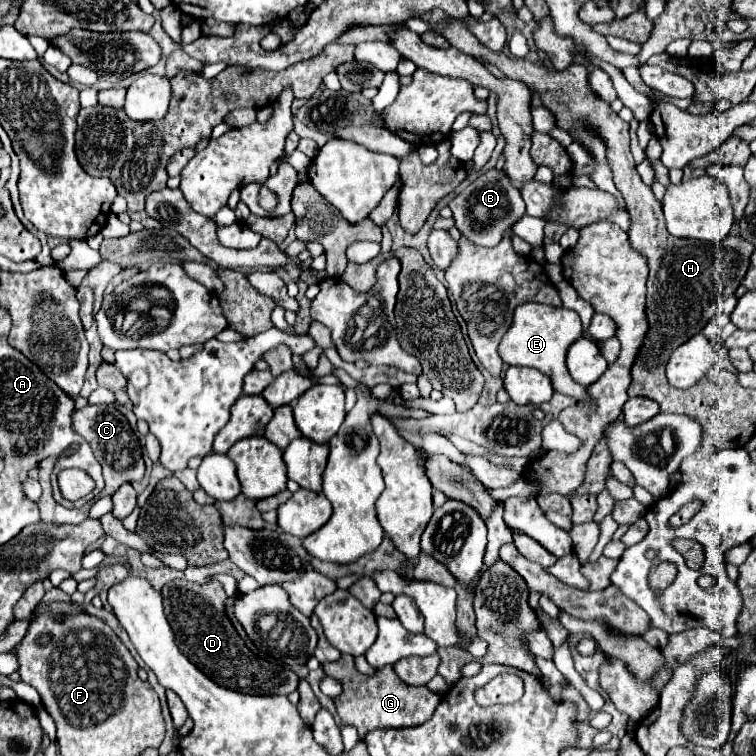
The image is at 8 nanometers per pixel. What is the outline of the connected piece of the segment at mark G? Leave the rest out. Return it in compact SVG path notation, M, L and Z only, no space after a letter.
M343 655L337 663L325 663L323 669L329 677L335 677L343 683L343 693L339 697L335 697L337 713L343 723L357 727L361 739L365 737L365 733L369 733L369 729L421 725L433 715L437 703L441 701L439 695L429 691L425 685L413 687L413 685L403 683L391 665L377 669L377 673L373 677L369 677L355 669L353 657Z

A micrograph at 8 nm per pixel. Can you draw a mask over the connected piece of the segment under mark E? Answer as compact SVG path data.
M533 301L523 303L521 307L517 307L517 311L513 315L513 323L501 339L499 355L509 365L525 365L525 367L529 365L529 367L543 371L545 375L549 375L553 389L557 393L569 395L577 403L589 405L591 395L587 393L587 387L575 383L565 367L565 353L567 353L569 345L581 337L581 333L583 333L583 325L581 325L581 319L575 311L565 309L565 307L551 307L551 305L543 305L543 303L533 303Z

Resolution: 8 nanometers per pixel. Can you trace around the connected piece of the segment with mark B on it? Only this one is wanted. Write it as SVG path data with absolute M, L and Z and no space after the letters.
M493 167L471 181L455 199L451 199L449 209L453 211L455 227L463 237L481 247L495 247L499 245L503 235L511 231L511 227L525 215L525 201L521 197L521 191L509 181L507 173Z

